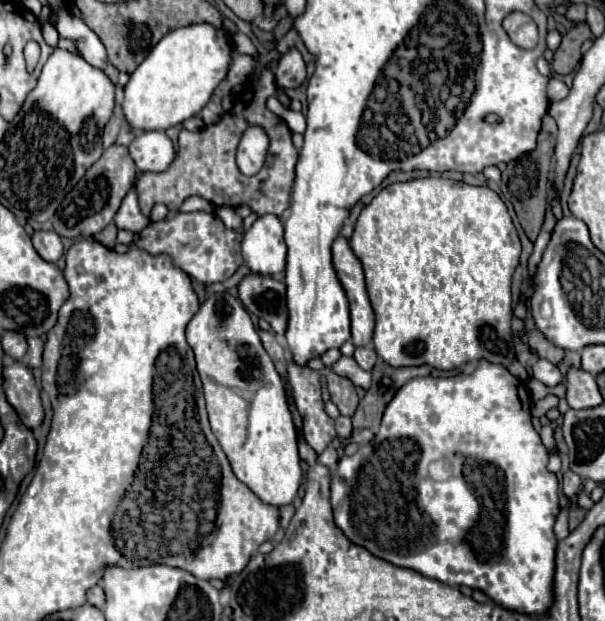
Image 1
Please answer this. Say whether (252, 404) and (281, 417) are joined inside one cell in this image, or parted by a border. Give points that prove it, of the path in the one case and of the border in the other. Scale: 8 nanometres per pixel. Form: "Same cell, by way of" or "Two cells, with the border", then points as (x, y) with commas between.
Same cell, by way of (268, 410)

